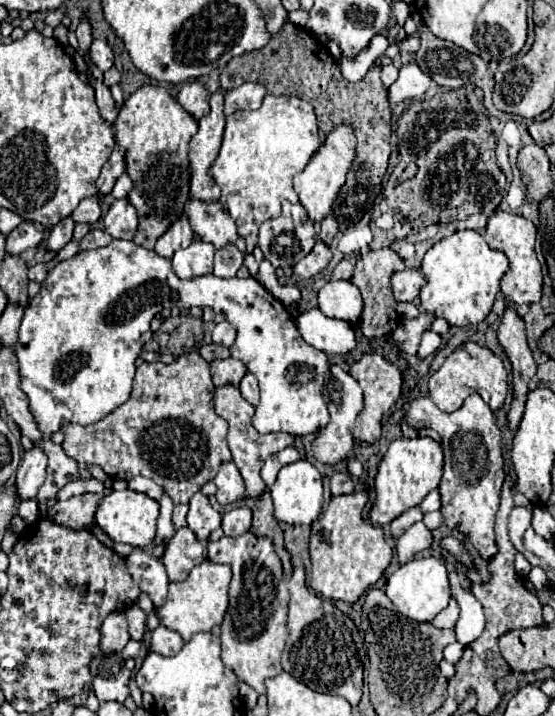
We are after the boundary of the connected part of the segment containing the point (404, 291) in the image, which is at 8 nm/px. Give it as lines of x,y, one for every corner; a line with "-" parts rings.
415,269
397,271
391,277
391,289
393,289
395,301
413,301
419,295
423,285
425,285
423,273
415,271

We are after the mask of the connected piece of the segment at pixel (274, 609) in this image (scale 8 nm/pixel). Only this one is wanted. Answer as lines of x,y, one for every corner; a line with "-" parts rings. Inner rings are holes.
253,533
221,537
219,541
209,543
207,559
211,559
211,563
229,563
233,571
229,585
229,609
221,623
221,659
241,681
249,683
257,693
265,693
265,679
283,671
279,657
287,639
289,591
281,559
267,537
255,537

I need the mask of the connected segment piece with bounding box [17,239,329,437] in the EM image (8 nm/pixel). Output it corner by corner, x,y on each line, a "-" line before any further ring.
113,239
105,247
79,251
71,259
57,263
41,283
39,293
29,299
25,309
17,341
21,389
29,397
31,413
35,415
45,437
51,437
51,433
59,431
65,421
79,425
97,423
129,399
135,375
135,359
153,335
149,323
163,307
171,305
177,305
179,309
211,307
217,313
223,313
225,319
235,327
237,337
229,347
231,357
243,361
247,371
253,373
259,381
261,401
253,415
253,427
259,433
285,431
303,437
319,431
329,423
329,411
321,393
323,375
329,369
329,357
323,351
309,347
309,343
301,339
291,313
273,295
269,295
269,291
265,291
257,279
221,279
215,275
179,279
169,259
159,257
155,251
145,249
133,241

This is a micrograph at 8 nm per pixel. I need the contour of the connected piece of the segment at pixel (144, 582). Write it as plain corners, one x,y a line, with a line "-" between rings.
143,549
131,551
131,555
125,557
125,561
131,577
139,583
139,589
147,593
155,609
159,609
167,599
167,583
169,583
163,563

